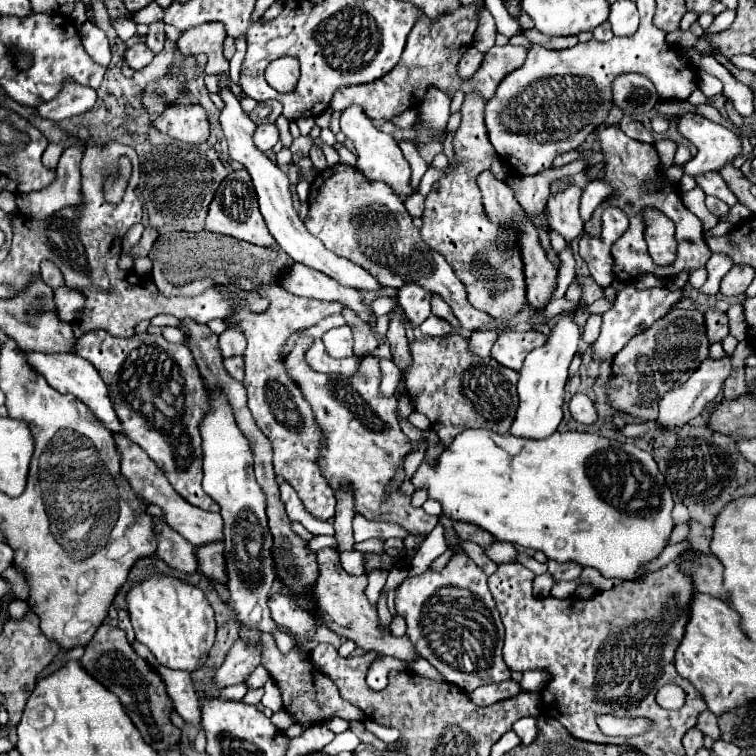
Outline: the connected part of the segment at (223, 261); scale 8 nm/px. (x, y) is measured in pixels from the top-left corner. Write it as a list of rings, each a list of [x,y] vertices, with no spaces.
[[[178,231],[168,239],[160,235],[154,241],[148,259],[154,265],[152,279],[164,297],[194,297],[210,289],[214,283],[238,283],[240,287],[250,291],[260,283],[274,283],[278,271],[294,262],[278,245],[258,247],[208,231],[198,231],[194,235]]]

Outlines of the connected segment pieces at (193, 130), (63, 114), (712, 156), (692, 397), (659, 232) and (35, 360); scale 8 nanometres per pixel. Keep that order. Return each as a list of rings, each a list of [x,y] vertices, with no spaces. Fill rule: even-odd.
[[[170,103],[170,107],[166,107],[166,111],[162,111],[162,117],[158,117],[154,121],[154,125],[184,143],[202,143],[208,137],[208,113],[202,105],[190,103]]]
[[[64,79],[62,91],[58,91],[58,95],[50,103],[40,103],[36,107],[36,111],[38,111],[38,115],[42,115],[42,119],[60,121],[60,119],[74,117],[74,115],[80,115],[80,113],[92,109],[94,103],[96,103],[94,89],[82,87],[82,85],[74,83],[72,79]]]
[[[686,113],[686,115],[678,117],[678,119],[674,121],[674,125],[676,125],[676,129],[678,129],[678,133],[680,133],[682,137],[686,137],[688,141],[692,141],[692,143],[698,147],[697,154],[683,165],[684,175],[682,175],[682,179],[680,179],[680,191],[692,189],[692,187],[694,187],[694,177],[696,177],[698,173],[718,171],[718,169],[722,169],[728,161],[732,161],[732,159],[740,153],[740,137],[738,137],[734,131],[726,129],[724,125],[714,123],[714,121],[710,121],[710,119],[702,117],[702,115]]]
[[[724,355],[724,357],[720,357],[720,359],[710,359],[710,357],[704,359],[704,361],[700,363],[698,371],[694,371],[694,373],[688,377],[686,383],[682,383],[680,387],[668,391],[668,393],[660,399],[660,403],[658,403],[658,419],[656,419],[656,423],[664,427],[664,429],[660,429],[660,431],[674,431],[674,429],[678,429],[678,427],[684,427],[684,425],[690,423],[692,419],[696,419],[696,417],[706,409],[706,405],[716,399],[716,395],[720,393],[724,381],[732,375],[732,371],[734,371],[734,367],[732,367],[732,357],[730,357],[730,355]]]
[[[652,207],[642,209],[642,219],[646,225],[644,237],[648,243],[650,257],[656,265],[668,265],[674,261],[676,253],[675,226],[660,211]]]
[[[22,351],[22,355],[26,357],[28,365],[38,371],[40,375],[44,375],[44,379],[48,381],[48,385],[52,385],[54,389],[58,389],[60,393],[70,393],[76,395],[110,431],[118,433],[120,431],[120,421],[112,409],[112,401],[108,397],[108,389],[104,385],[104,381],[100,379],[98,371],[92,367],[92,363],[88,363],[86,359],[78,357],[76,353],[42,353],[42,351]]]

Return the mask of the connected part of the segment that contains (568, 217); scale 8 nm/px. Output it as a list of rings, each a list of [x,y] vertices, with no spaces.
[[[570,185],[566,191],[552,193],[546,201],[550,229],[558,231],[566,241],[576,239],[578,233],[584,229],[584,221],[580,219],[580,213],[578,213],[580,195],[582,195],[582,189]]]

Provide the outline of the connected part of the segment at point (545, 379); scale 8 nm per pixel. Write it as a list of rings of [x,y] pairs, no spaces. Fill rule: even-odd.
[[[574,311],[562,313],[562,317],[552,325],[552,331],[546,343],[528,353],[518,379],[518,397],[520,405],[516,411],[516,419],[510,427],[510,433],[516,437],[532,437],[542,439],[556,431],[562,421],[562,403],[564,403],[564,385],[568,379],[568,365],[578,351],[580,331],[574,321]]]

